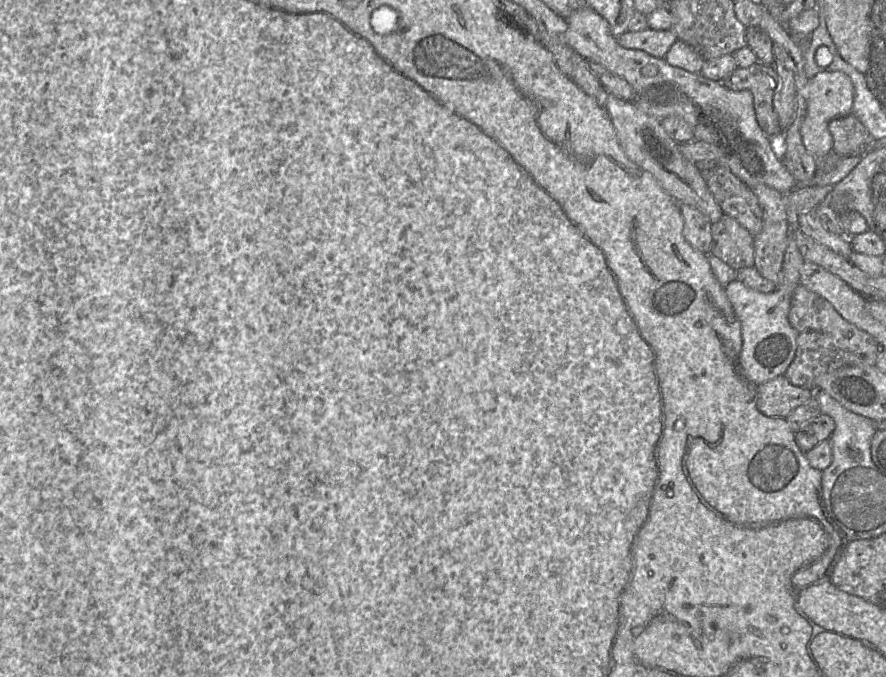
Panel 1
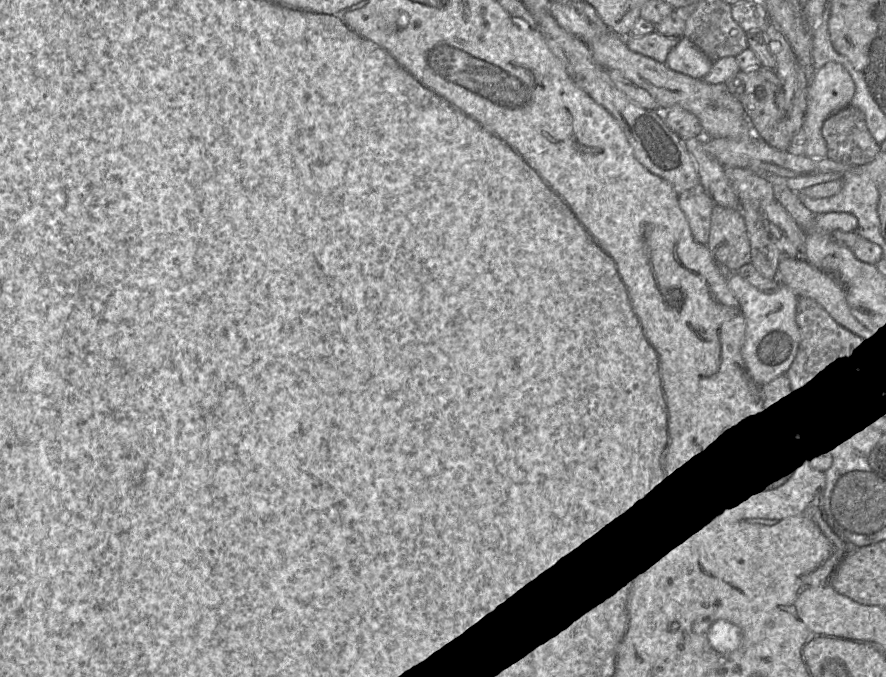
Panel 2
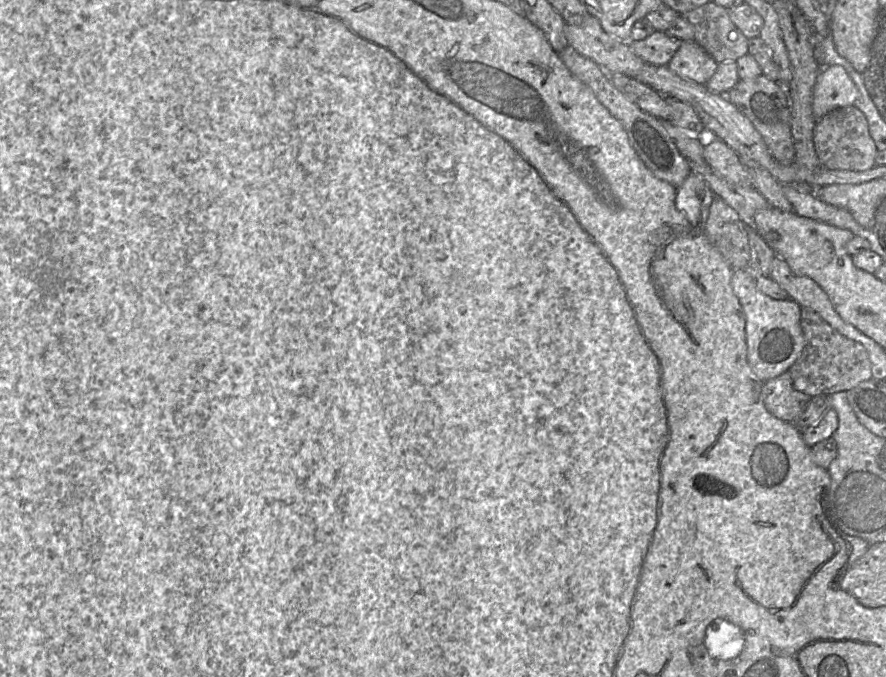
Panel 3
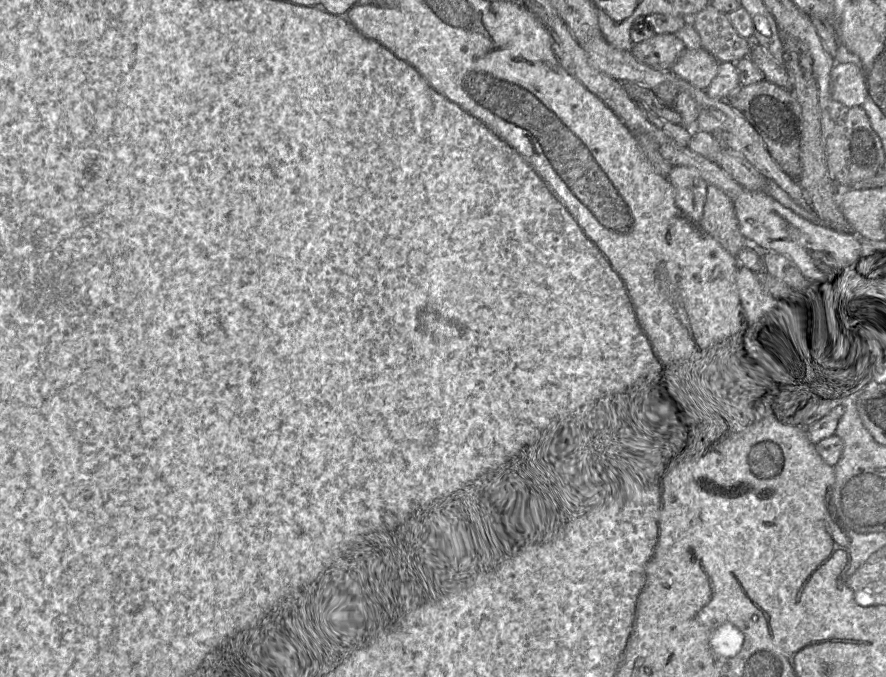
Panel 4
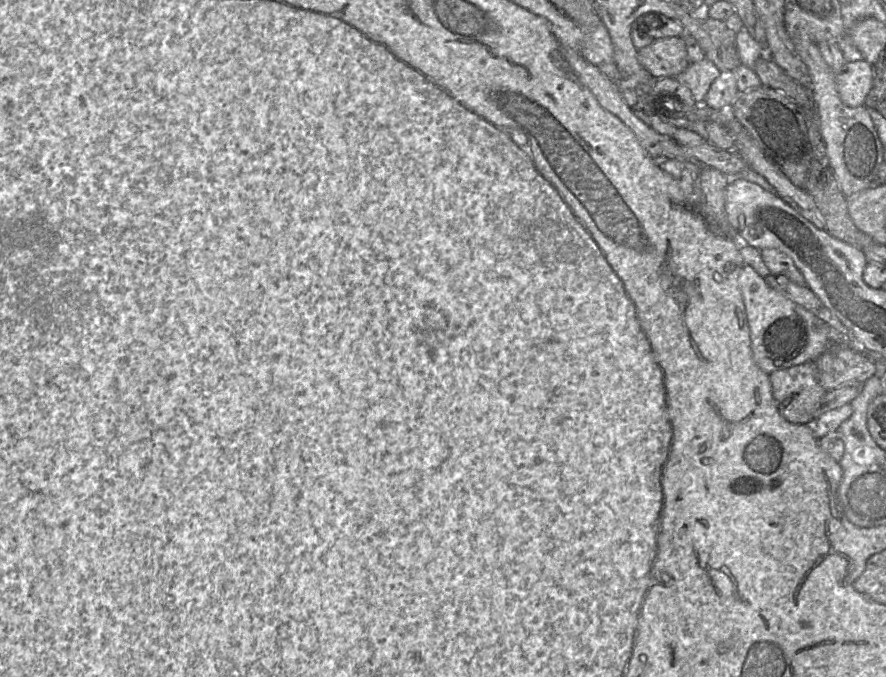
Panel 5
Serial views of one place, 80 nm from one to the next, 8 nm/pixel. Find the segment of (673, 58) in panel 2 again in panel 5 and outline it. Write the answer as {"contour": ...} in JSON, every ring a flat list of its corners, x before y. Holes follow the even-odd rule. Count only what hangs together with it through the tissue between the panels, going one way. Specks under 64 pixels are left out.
{"contour":[[708,58,690,63,689,66,675,78,692,92,696,103,703,103,711,83,719,76,720,70]]}

